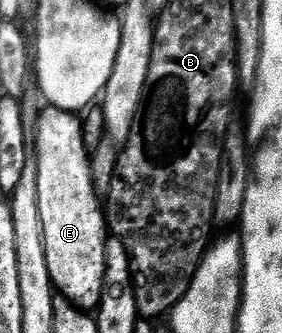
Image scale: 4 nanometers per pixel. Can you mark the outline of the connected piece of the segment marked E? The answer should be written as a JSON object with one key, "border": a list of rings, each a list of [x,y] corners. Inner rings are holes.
{"border":[[[48,105],[41,113],[34,131],[34,162],[38,177],[38,217],[42,219],[42,237],[46,249],[46,265],[50,269],[53,288],[75,307],[89,313],[100,305],[104,291],[104,244],[106,242],[106,215],[97,202],[91,181],[90,153],[84,147],[84,128],[71,111],[59,111]]]}

